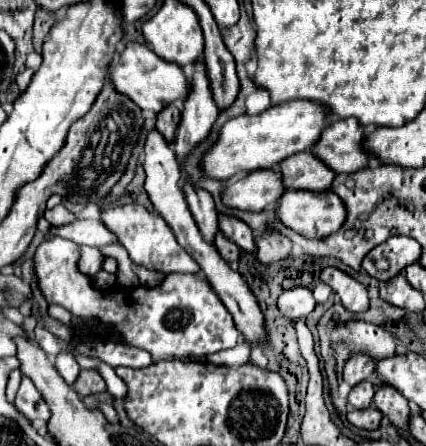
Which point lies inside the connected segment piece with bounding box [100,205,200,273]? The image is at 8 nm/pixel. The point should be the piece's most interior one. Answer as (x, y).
(149, 242)

